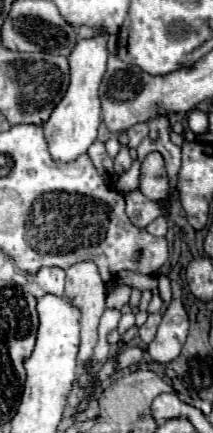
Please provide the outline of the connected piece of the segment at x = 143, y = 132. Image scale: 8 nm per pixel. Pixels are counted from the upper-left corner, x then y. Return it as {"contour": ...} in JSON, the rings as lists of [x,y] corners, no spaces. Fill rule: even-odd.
{"contour":[[[144,122],[134,124],[132,128],[128,128],[128,130],[126,130],[126,134],[128,134],[128,138],[130,138],[128,146],[130,146],[130,148],[136,148],[136,146],[138,146],[146,136],[148,136],[148,126],[146,126]]]}

